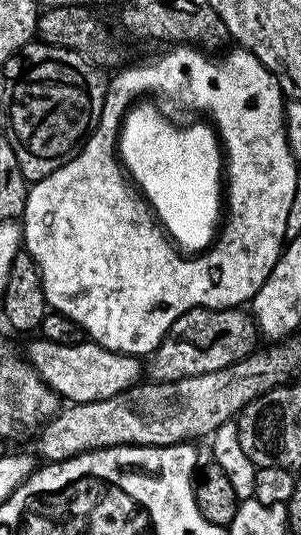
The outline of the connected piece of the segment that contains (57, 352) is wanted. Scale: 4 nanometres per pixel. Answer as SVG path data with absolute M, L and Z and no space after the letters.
M35 338L24 350L25 357L35 372L57 392L59 399L67 403L108 400L108 396L116 396L143 381L144 362L137 354L121 354L89 340L80 344L52 344L47 338Z

